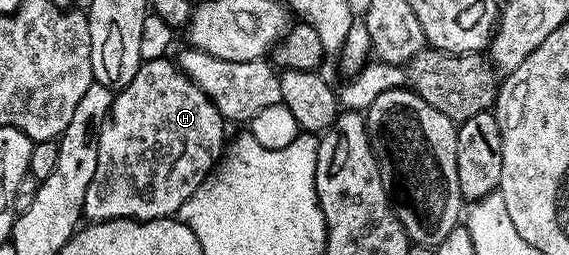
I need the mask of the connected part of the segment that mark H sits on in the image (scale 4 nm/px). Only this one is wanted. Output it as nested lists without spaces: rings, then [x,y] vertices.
[[[172,59],[144,61],[135,74],[135,78],[131,78],[131,82],[127,82],[127,86],[114,95],[113,109],[109,111],[109,119],[101,125],[101,137],[97,139],[95,178],[91,178],[91,186],[87,186],[83,209],[84,219],[96,222],[99,220],[163,220],[176,217],[183,202],[187,202],[187,198],[191,198],[191,194],[195,194],[197,187],[205,183],[207,177],[214,171],[215,165],[220,161],[223,149],[227,144],[225,127],[227,127],[227,121],[224,116],[219,114],[219,110],[213,105],[211,98],[207,98],[207,94],[203,94],[203,90],[195,82],[191,82],[191,78],[187,78],[187,74],[182,72]]]

